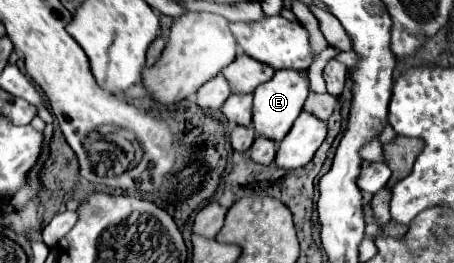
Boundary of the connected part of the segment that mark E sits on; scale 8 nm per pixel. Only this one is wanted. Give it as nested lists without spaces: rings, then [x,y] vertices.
[[[294,69],[276,71],[270,81],[266,81],[264,85],[260,85],[254,91],[252,125],[254,125],[256,133],[264,135],[268,139],[274,139],[274,141],[282,141],[288,135],[288,131],[292,129],[296,117],[300,115],[308,93],[310,93],[310,81],[306,75],[302,75],[300,71],[294,71]]]

